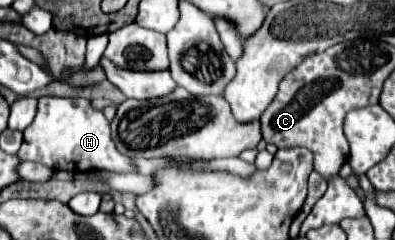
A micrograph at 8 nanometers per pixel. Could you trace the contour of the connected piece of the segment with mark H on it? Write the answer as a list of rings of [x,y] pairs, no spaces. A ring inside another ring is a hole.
[[[40,97],[38,111],[30,127],[24,129],[24,143],[18,151],[22,161],[38,161],[54,171],[66,169],[86,173],[94,169],[108,169],[118,173],[134,173],[130,157],[124,157],[110,137],[110,121],[100,109],[94,109],[88,99]]]

